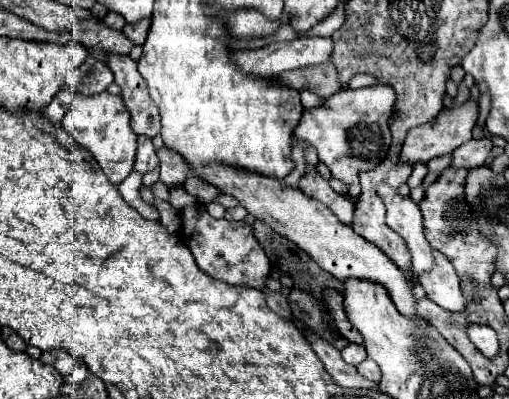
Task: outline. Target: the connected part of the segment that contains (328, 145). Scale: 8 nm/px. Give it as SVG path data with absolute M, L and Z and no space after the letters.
M371 85L363 89L341 89L323 105L305 109L297 127L293 129L293 141L309 143L317 149L319 161L325 163L335 179L343 183L357 183L359 171L377 167L389 151L391 133L387 117L395 103L395 91L389 85Z

